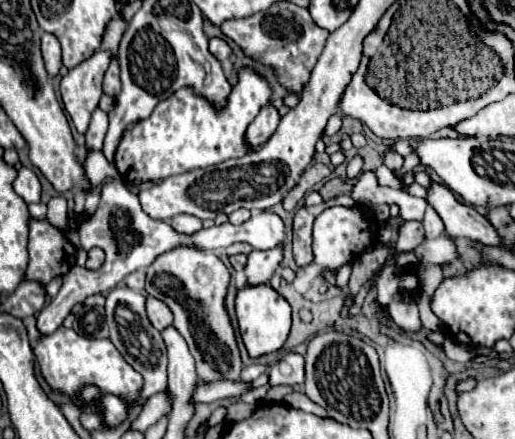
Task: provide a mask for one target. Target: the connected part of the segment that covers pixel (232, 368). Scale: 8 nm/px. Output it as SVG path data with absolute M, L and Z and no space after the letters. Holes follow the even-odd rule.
M179 247L175 251L169 251L167 255L155 259L155 263L151 263L151 267L147 269L145 291L151 297L157 297L171 307L175 315L173 327L187 341L189 351L197 363L197 375L203 381L219 381L219 379L235 381L239 379L243 369L235 333L223 305L227 285L229 285L229 271L223 265L223 261L213 253L207 255L195 249ZM157 277L161 279L159 287L157 287ZM175 293L179 293L183 301ZM191 305L195 305L195 309Z

